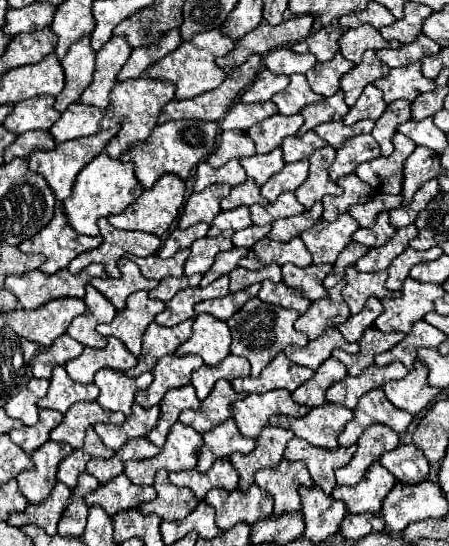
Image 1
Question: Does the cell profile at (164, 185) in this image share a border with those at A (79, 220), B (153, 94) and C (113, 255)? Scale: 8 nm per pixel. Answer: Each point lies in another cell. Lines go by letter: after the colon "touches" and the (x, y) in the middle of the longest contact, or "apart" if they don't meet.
A: touches (127, 206)
B: apart
C: touches (132, 230)

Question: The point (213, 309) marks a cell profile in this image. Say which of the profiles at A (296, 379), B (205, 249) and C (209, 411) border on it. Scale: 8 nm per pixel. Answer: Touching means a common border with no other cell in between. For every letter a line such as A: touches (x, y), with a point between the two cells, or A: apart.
A: apart
B: apart
C: apart

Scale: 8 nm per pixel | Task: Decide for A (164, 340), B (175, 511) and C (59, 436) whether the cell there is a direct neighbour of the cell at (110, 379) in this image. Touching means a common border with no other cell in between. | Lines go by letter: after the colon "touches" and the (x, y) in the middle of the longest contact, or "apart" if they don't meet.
A: touches (138, 375)
B: apart
C: touches (110, 410)

